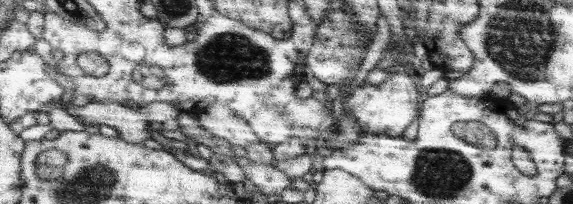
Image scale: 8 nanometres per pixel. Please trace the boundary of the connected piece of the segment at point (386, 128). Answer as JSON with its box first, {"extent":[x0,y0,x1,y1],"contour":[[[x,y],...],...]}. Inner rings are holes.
{"extent":[343,64,423,138],"contour":[[[393,64],[391,76],[379,84],[379,86],[359,86],[353,88],[351,94],[343,100],[343,106],[349,108],[351,116],[355,118],[357,126],[365,132],[381,132],[391,138],[399,138],[403,130],[419,118],[419,108],[423,102],[423,90],[415,88],[415,84],[409,80],[409,74],[403,74],[401,68]]]}

